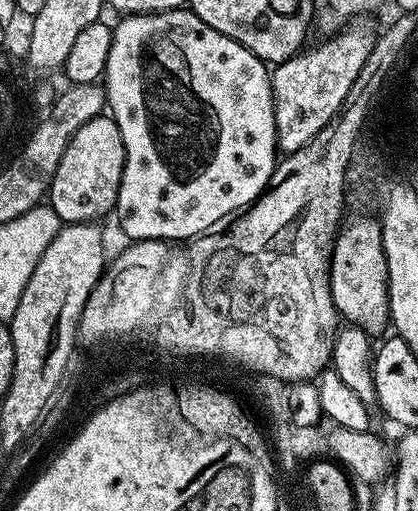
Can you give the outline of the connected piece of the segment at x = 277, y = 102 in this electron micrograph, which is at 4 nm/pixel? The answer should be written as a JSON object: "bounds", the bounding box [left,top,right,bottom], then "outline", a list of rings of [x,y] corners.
{"bounds":[271,22,375,153],"outline":[[[351,22],[337,29],[325,37],[323,44],[299,51],[297,56],[288,58],[271,71],[279,153],[300,150],[306,143],[312,142],[312,138],[324,129],[328,121],[338,115],[352,82],[356,81],[374,46],[375,30],[362,23],[366,22]]]}

